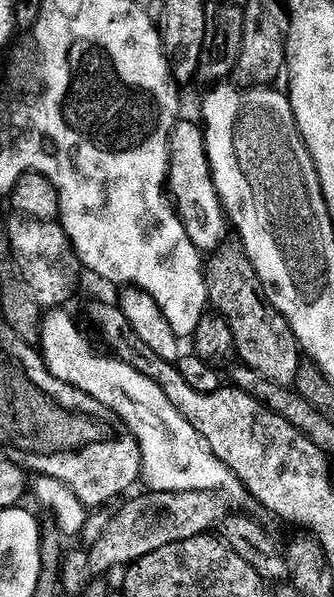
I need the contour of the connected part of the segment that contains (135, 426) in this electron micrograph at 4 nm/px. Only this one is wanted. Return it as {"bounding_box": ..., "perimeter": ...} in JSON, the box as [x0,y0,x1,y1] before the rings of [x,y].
{"bounding_box":[41,310,240,493],"perimeter":[[[51,310],[46,313],[45,319],[42,321],[41,355],[47,361],[47,369],[54,376],[65,378],[69,386],[73,386],[77,390],[89,394],[89,398],[101,402],[101,406],[116,412],[126,422],[131,433],[135,435],[135,441],[139,443],[141,476],[145,484],[147,480],[149,486],[147,488],[151,492],[219,492],[222,490],[227,493],[240,487],[239,479],[213,455],[209,446],[201,438],[201,434],[197,434],[197,430],[193,430],[193,426],[180,414],[177,406],[173,406],[173,402],[169,402],[169,398],[165,398],[161,386],[149,382],[149,378],[145,378],[145,374],[133,370],[133,366],[100,352],[95,352],[94,346],[83,337],[82,330],[75,325],[74,318],[67,313],[67,310]]]}

